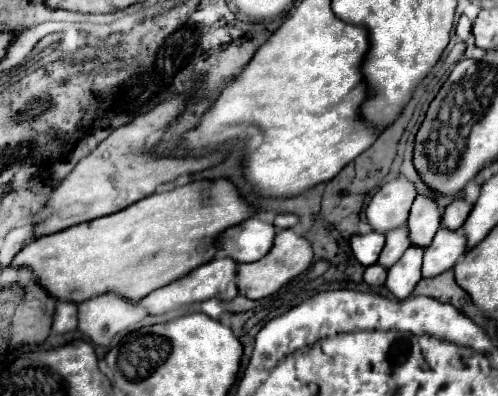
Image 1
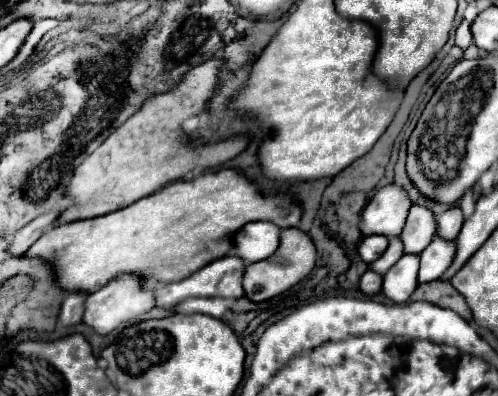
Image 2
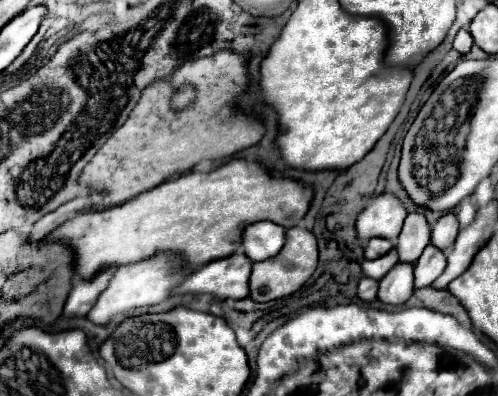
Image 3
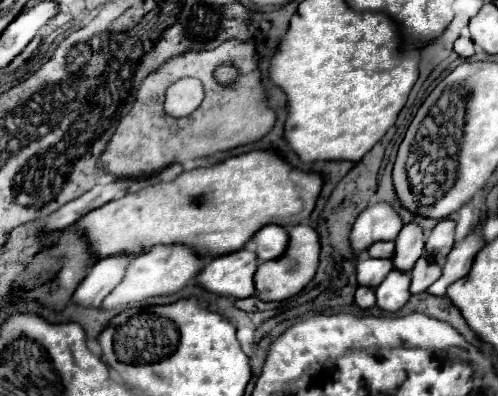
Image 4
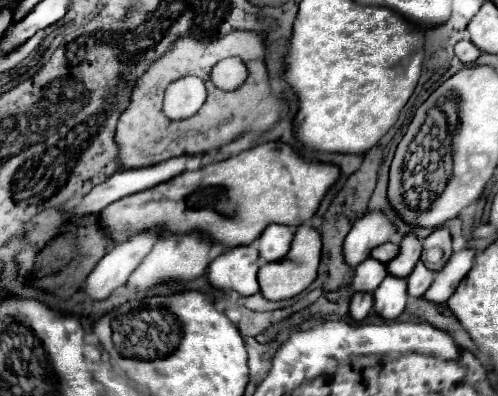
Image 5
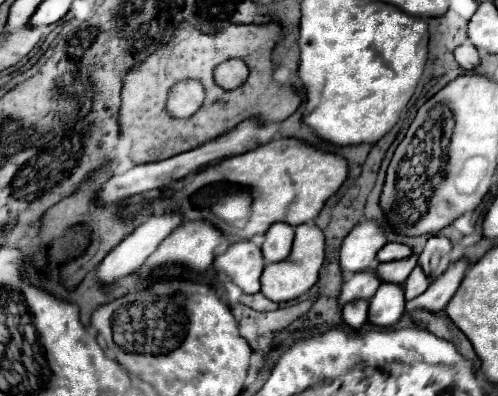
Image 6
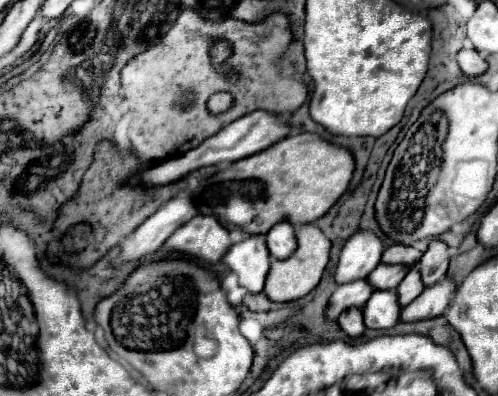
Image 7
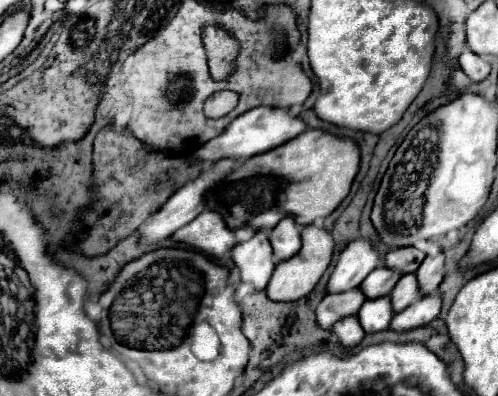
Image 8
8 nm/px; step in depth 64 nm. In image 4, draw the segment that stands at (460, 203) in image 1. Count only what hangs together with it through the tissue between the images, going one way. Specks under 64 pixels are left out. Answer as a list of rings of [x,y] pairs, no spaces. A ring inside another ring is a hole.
[[[444,218],[436,224],[436,228],[430,232],[430,236],[426,240],[426,252],[431,254],[428,257],[440,260],[440,264],[442,264],[446,254],[452,250],[454,230],[456,230],[456,222],[452,218]]]

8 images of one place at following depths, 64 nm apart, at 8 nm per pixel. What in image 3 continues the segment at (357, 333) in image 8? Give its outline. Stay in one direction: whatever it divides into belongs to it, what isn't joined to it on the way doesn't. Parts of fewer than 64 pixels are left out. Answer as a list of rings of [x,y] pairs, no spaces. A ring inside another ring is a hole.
[[[360,278],[360,284],[358,284],[358,296],[364,300],[364,302],[372,302],[378,294],[378,280],[372,280],[372,278]]]

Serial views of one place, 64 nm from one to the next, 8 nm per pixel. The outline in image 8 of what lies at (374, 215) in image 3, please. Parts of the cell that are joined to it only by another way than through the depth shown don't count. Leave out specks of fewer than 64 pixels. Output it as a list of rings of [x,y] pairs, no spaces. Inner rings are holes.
[[[366,238],[352,240],[340,254],[328,280],[328,292],[344,292],[358,286],[380,262],[380,252]]]

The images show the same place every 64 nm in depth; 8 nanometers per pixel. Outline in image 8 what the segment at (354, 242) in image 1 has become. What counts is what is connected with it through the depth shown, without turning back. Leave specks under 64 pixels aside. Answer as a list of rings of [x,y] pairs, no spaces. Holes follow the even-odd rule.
[[[398,248],[398,250],[390,250],[386,254],[386,266],[392,268],[392,270],[398,270],[402,274],[408,274],[408,272],[416,272],[418,266],[422,264],[422,260],[426,258],[424,252],[420,252],[418,248]]]

